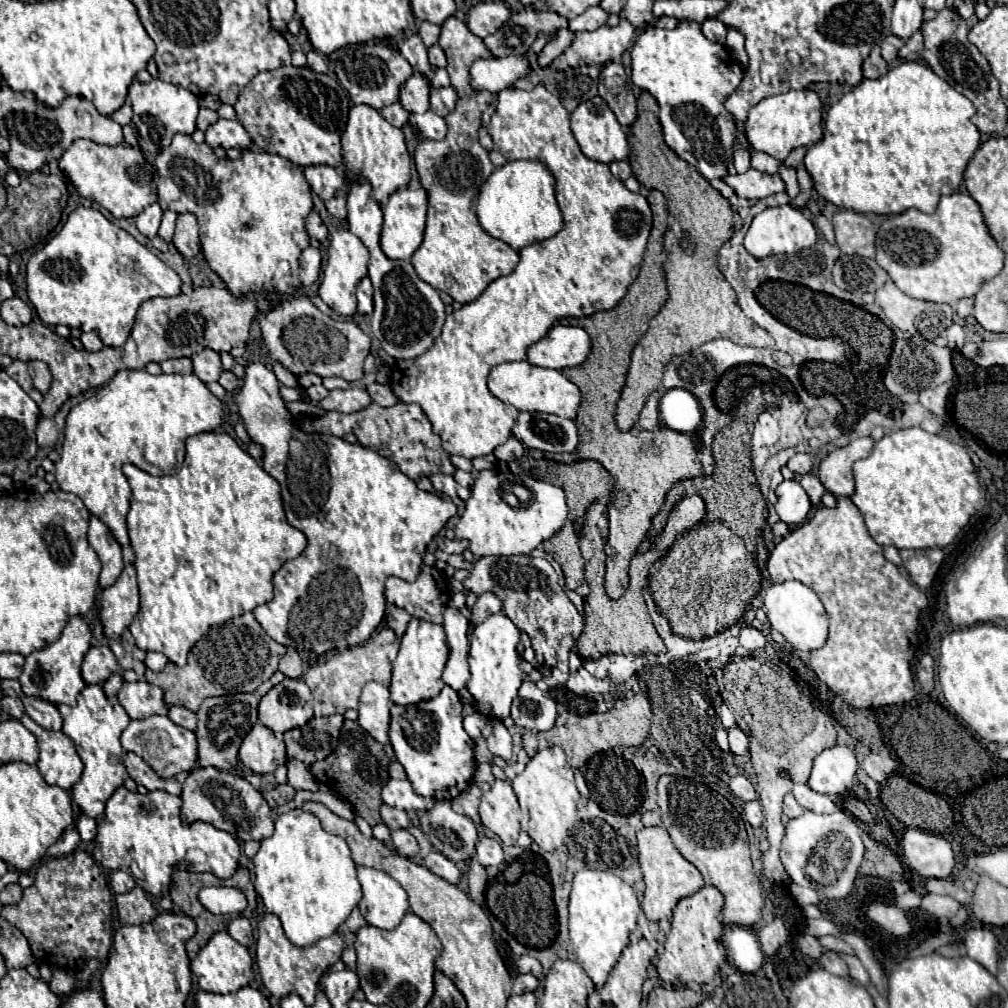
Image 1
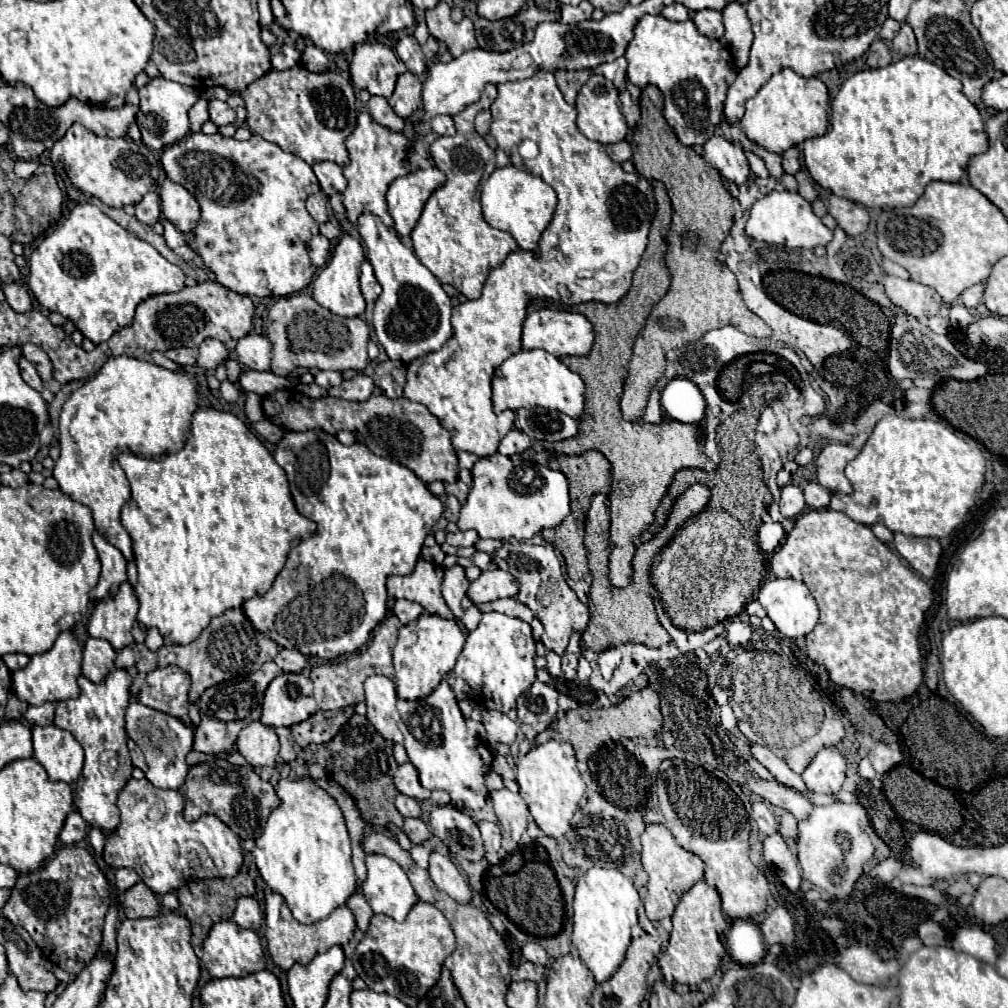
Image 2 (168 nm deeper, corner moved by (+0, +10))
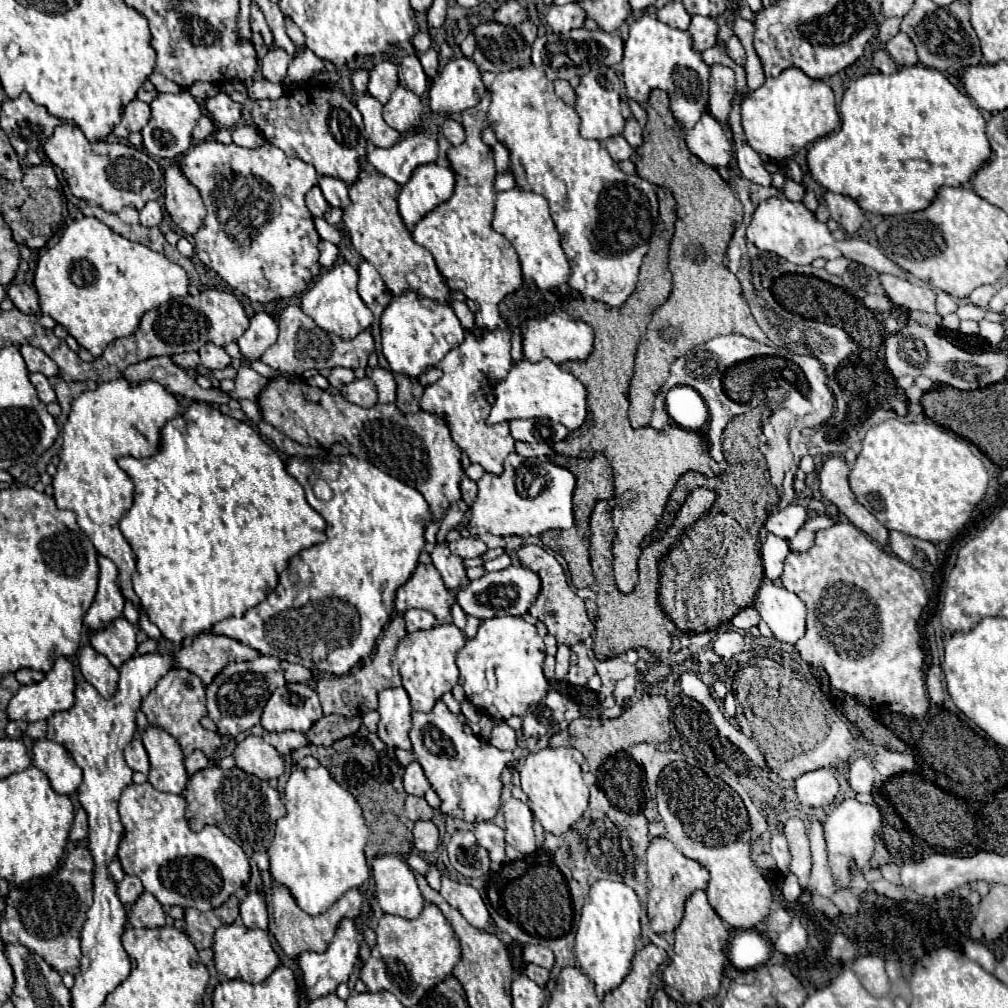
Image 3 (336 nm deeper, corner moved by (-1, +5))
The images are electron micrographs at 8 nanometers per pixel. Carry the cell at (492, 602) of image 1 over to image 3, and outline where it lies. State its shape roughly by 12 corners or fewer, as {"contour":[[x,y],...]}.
{"contour":[[523,565],[485,573],[457,603],[467,615],[523,615],[541,579]]}

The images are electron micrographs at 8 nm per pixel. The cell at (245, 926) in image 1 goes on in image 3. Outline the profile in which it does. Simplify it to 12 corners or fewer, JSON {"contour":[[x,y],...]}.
{"contour":[[249,893],[239,905],[247,927],[267,929],[269,915],[259,893]]}

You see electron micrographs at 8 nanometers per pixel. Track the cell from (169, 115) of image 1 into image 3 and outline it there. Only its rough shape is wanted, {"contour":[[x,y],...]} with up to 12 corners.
{"contour":[[189,91],[159,93],[143,147],[163,159],[191,147],[201,109]]}

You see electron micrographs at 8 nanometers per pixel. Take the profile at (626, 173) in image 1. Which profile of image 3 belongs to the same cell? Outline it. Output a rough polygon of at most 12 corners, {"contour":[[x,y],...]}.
{"contour":[[621,135],[605,139],[603,145],[613,161],[625,161],[633,153]]}

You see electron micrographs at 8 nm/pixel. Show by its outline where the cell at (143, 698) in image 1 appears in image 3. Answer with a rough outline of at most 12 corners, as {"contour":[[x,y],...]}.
{"contour":[[173,667],[141,703],[153,727],[213,759],[223,745],[201,725],[205,685]]}

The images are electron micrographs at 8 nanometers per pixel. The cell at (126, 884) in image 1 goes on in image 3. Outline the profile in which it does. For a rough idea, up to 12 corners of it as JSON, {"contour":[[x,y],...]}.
{"contour":[[125,875],[117,893],[125,905],[133,905],[143,893],[137,877]]}

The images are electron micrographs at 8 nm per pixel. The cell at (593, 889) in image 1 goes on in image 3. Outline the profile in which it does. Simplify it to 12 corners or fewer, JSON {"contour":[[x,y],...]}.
{"contour":[[597,881],[581,909],[575,957],[599,999],[631,969],[641,903]]}

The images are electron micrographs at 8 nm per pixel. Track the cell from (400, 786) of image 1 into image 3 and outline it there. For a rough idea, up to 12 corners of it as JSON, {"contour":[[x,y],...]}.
{"contour":[[417,761],[403,775],[409,795],[423,797],[429,781]]}

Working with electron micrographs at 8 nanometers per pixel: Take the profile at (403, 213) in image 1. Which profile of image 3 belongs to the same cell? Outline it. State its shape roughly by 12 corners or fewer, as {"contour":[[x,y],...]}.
{"contour":[[419,165],[399,193],[411,229],[455,189],[455,173]]}

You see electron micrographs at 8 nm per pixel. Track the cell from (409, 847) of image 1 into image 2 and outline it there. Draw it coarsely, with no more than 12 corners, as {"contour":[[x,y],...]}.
{"contour":[[406,818],[402,830],[412,844],[430,836],[420,818]]}

